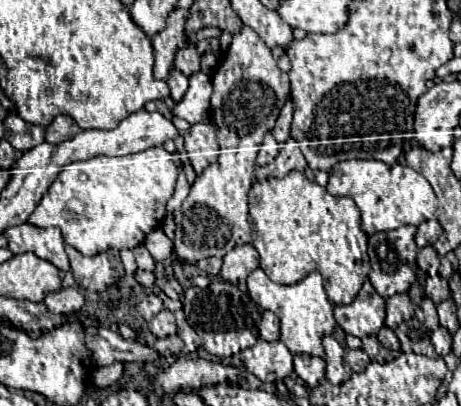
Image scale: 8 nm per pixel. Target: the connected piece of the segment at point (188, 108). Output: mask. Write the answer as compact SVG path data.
M198 72L190 76L190 88L184 94L182 102L174 106L174 114L188 120L190 124L208 122L210 120L210 96L212 96L212 80L210 76Z

